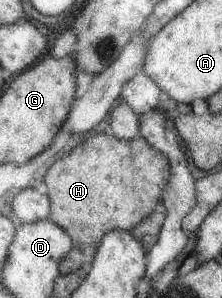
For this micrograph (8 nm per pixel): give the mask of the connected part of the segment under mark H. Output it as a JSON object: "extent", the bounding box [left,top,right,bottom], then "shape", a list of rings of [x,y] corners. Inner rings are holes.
{"extent":[43,133,169,273],"shape":[[[89,133],[74,146],[68,155],[55,160],[43,176],[49,201],[48,220],[60,227],[71,239],[70,251],[60,260],[59,273],[76,271],[92,261],[96,246],[105,233],[112,229],[131,231],[154,209],[159,208],[159,197],[169,176],[168,161],[162,153],[152,149],[140,136],[121,140],[108,134]]]}

